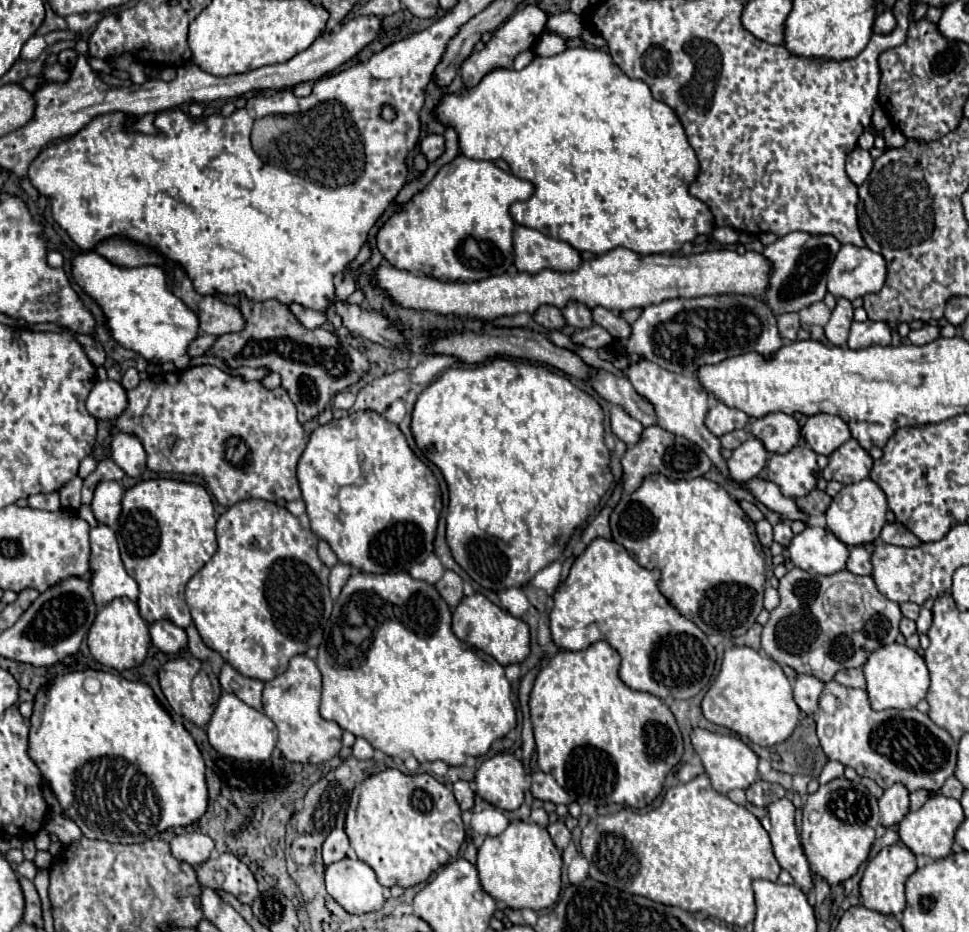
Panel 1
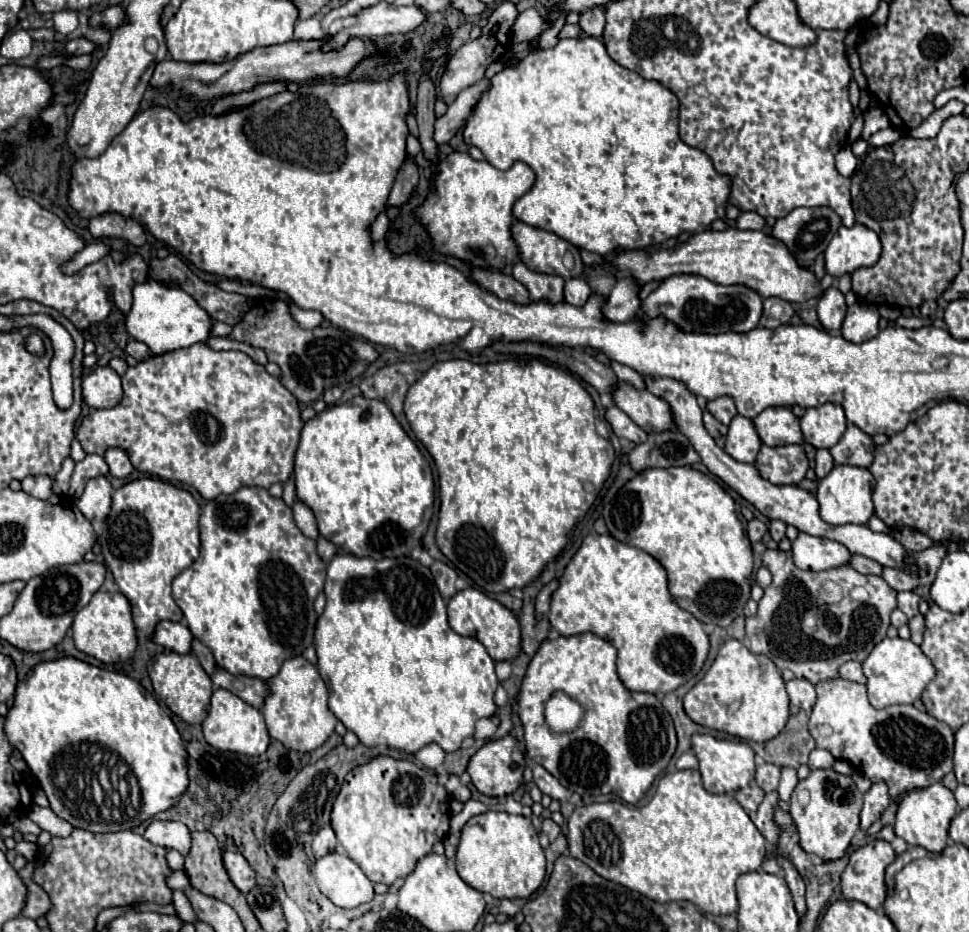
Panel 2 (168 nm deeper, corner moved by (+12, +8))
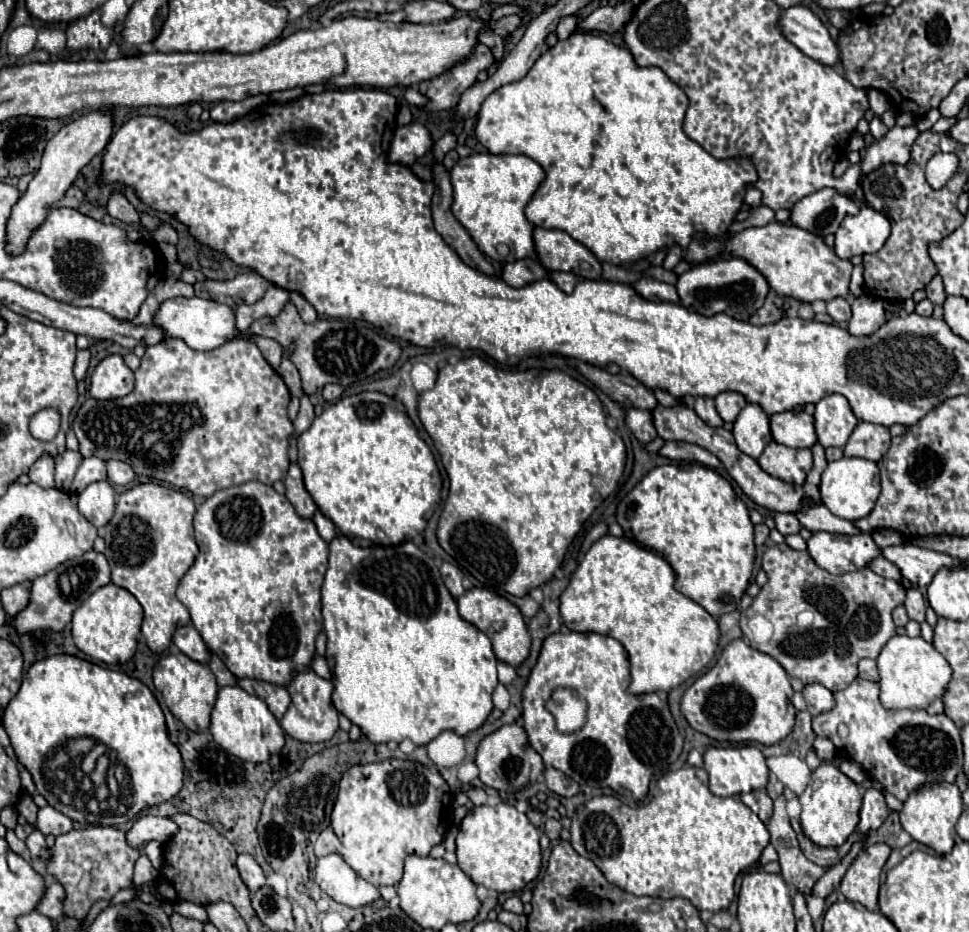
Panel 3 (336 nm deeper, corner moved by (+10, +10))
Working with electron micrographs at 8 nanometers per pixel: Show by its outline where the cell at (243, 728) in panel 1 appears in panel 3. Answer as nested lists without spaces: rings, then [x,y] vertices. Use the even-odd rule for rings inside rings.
[[[225,686],[217,694],[217,702],[211,714],[211,734],[213,740],[229,754],[239,756],[247,762],[265,762],[271,754],[279,752],[285,744],[285,734],[275,716],[269,712],[267,704],[241,690],[239,686]]]

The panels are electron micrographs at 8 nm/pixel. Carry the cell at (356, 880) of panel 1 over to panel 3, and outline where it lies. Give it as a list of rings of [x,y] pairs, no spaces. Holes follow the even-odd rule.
[[[329,854],[317,860],[315,882],[335,902],[359,908],[379,898],[379,890],[363,880],[339,854]]]

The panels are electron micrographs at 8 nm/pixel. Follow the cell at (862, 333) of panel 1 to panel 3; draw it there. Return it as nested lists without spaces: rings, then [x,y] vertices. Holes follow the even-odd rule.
[[[863,294],[851,302],[851,308],[853,308],[853,316],[849,320],[847,330],[853,336],[869,336],[877,332],[881,324],[885,324],[883,302],[877,298]]]

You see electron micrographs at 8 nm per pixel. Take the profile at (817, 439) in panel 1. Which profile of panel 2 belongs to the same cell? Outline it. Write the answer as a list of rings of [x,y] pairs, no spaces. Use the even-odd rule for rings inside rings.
[[[827,402],[817,408],[807,408],[805,416],[801,418],[801,430],[805,442],[813,444],[815,448],[831,448],[839,442],[847,428],[847,418],[839,404]]]

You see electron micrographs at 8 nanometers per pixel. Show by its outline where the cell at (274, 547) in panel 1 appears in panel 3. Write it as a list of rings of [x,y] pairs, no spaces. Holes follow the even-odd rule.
[[[251,480],[233,488],[225,488],[209,496],[195,512],[195,538],[199,546],[199,556],[195,558],[195,564],[187,570],[187,574],[181,578],[179,588],[177,588],[177,598],[183,602],[191,614],[191,622],[205,640],[207,648],[215,652],[217,656],[223,658],[225,666],[237,676],[237,678],[255,678],[255,680],[265,680],[277,686],[287,686],[291,682],[293,672],[301,672],[311,666],[313,654],[315,654],[315,636],[321,630],[321,584],[325,578],[327,570],[327,542],[317,534],[317,528],[313,520],[299,518],[291,506],[291,502],[273,490],[273,486],[267,486],[263,482]]]

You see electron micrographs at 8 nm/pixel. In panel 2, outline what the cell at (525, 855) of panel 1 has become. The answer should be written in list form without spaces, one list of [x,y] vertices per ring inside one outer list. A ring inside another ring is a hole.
[[[497,810],[473,816],[463,826],[455,866],[467,884],[493,898],[529,898],[545,878],[545,854],[531,820]]]

